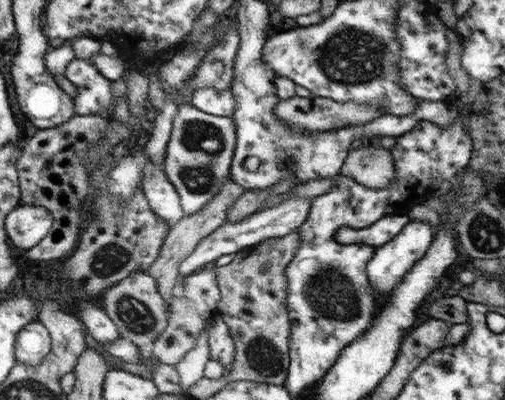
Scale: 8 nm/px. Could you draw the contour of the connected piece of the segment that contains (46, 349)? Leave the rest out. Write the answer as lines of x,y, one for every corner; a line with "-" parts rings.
41,321
31,322
17,340
18,360
29,366
39,366
53,349
49,328

